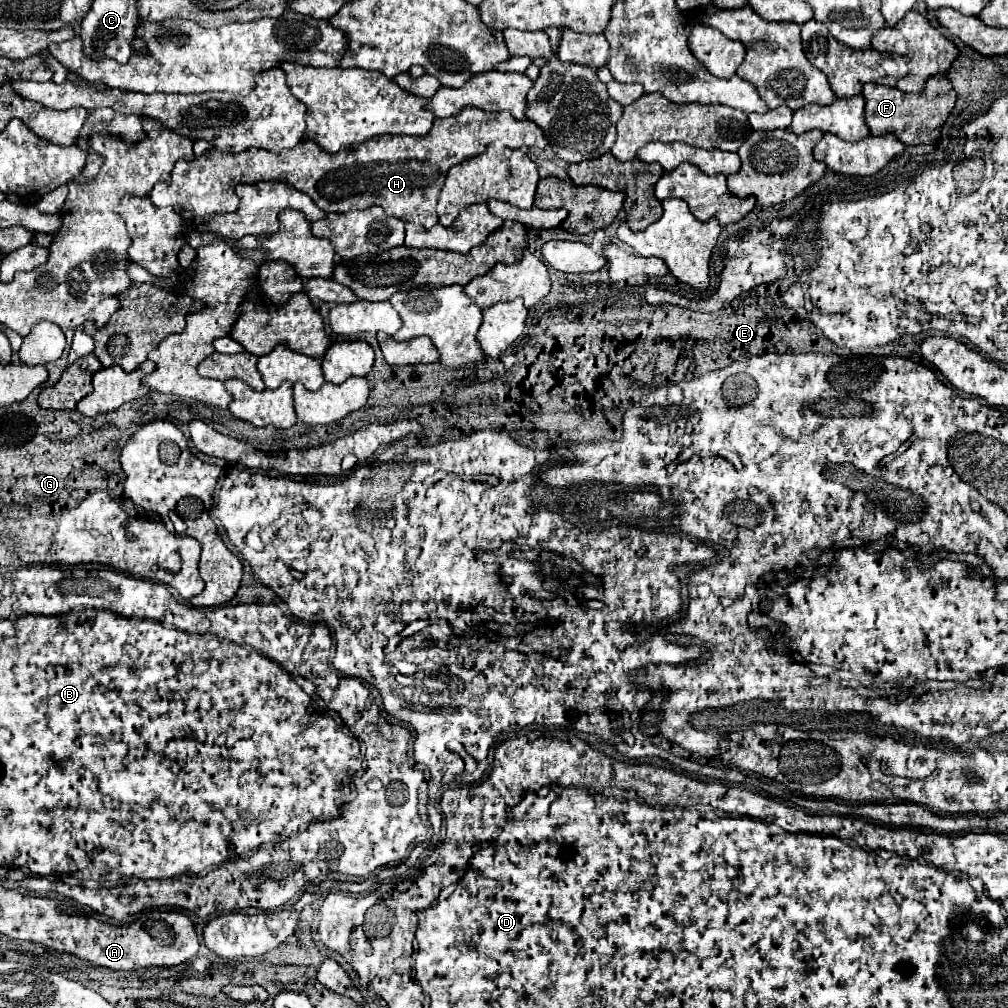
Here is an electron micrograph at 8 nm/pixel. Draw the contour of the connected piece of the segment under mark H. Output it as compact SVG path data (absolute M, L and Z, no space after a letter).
M466 108L450 118L436 118L430 134L424 136L402 136L402 138L372 138L370 142L358 144L358 146L344 146L338 154L326 154L326 150L318 150L314 142L300 142L298 146L290 150L282 150L282 154L270 154L270 150L246 150L234 154L222 154L218 150L208 152L194 160L178 160L172 170L172 180L158 182L149 194L154 206L172 206L182 216L200 218L206 214L216 212L234 212L234 188L238 184L256 184L260 180L284 180L290 182L290 186L302 190L308 194L318 208L326 212L350 212L350 210L364 210L366 206L382 206L388 216L396 216L404 222L422 224L426 228L432 228L438 224L436 214L436 200L438 192L442 188L442 182L448 174L448 170L466 158L476 156L482 152L488 144L502 144L508 148L544 148L546 140L542 130L530 122L530 120L516 120L512 114L490 114L474 108Z

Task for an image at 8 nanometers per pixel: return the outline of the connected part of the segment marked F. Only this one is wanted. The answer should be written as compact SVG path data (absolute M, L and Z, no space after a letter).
M944 74L930 76L926 80L924 92L918 92L918 94L908 94L898 88L888 88L888 86L878 86L878 84L866 84L862 88L862 96L866 100L866 124L868 124L870 132L874 136L892 132L908 146L936 142L940 136L940 128L946 122L946 118L952 112L954 102L956 102L956 92Z

